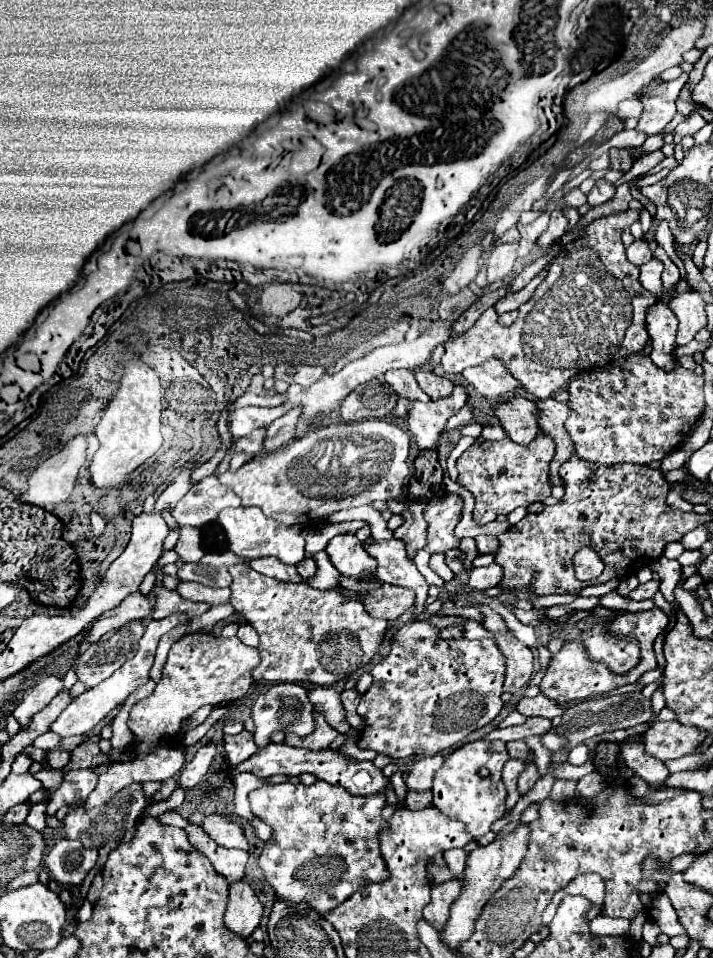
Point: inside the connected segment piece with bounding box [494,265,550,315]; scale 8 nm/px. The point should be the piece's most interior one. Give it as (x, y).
(511, 302)

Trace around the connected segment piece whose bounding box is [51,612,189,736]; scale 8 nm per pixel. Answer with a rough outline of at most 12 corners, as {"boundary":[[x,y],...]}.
{"boundary":[[151,620],[139,650],[113,678],[83,692],[51,730],[87,734],[149,680],[159,638],[189,622]]}

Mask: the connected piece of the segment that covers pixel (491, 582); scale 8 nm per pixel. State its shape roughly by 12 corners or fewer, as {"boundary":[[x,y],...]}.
{"boundary":[[497,564],[471,568],[467,586],[485,590],[503,580]]}

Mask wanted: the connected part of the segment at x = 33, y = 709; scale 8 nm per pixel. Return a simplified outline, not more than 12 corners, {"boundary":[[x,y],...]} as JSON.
{"boundary":[[43,676],[21,698],[13,716],[27,726],[61,690],[61,678]]}

